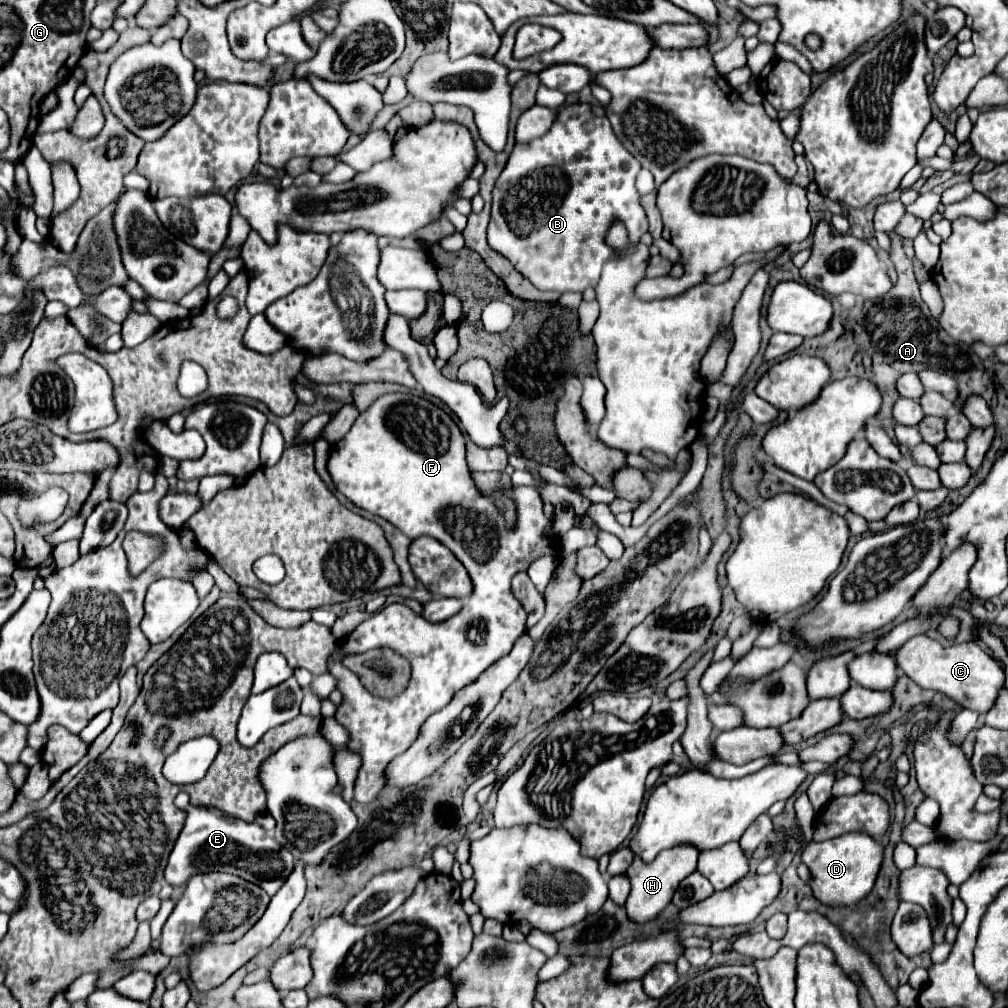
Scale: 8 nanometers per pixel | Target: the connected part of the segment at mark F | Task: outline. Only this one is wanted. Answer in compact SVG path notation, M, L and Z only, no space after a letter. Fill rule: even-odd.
M411 392L379 396L369 406L369 410L359 414L353 428L347 432L347 438L343 438L341 444L337 444L335 450L331 450L327 470L331 474L335 488L355 506L391 522L411 540L419 536L431 536L439 540L443 546L447 546L455 554L455 558L465 566L473 582L473 592L465 598L463 608L445 622L431 624L425 618L413 614L405 604L389 604L379 612L375 612L369 620L361 622L357 630L353 630L353 634L345 638L343 644L347 652L353 654L367 652L379 646L389 646L391 650L397 650L401 656L405 656L411 664L411 680L401 694L389 700L367 694L355 672L351 672L341 664L329 666L329 672L337 678L337 690L343 694L343 700L335 712L335 720L349 730L347 748L361 756L361 768L355 780L355 800L359 804L371 804L387 786L385 768L409 744L415 742L421 724L431 714L445 708L459 688L473 682L487 666L509 654L515 640L525 632L525 618L527 618L523 606L511 594L511 578L519 570L527 570L529 564L539 556L545 554L559 556L559 548L555 540L545 538L543 534L545 528L549 526L549 520L543 514L543 500L533 488L513 488L513 492L509 492L517 502L517 528L515 530L505 528L501 514L491 504L491 500L479 496L473 486L473 480L469 476L469 466L465 462L465 440L461 430L457 428L457 424L451 420L449 414L445 414L441 408L437 408L433 402L425 400L423 396L415 396Z

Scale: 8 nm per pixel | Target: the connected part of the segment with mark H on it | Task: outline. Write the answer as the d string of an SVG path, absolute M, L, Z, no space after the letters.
M679 844L679 846L667 848L649 864L635 855L633 864L627 870L627 876L631 880L631 892L629 892L629 898L625 902L627 914L631 916L631 920L635 920L635 922L653 920L669 904L679 882L695 872L697 856L699 856L699 850L693 844Z

